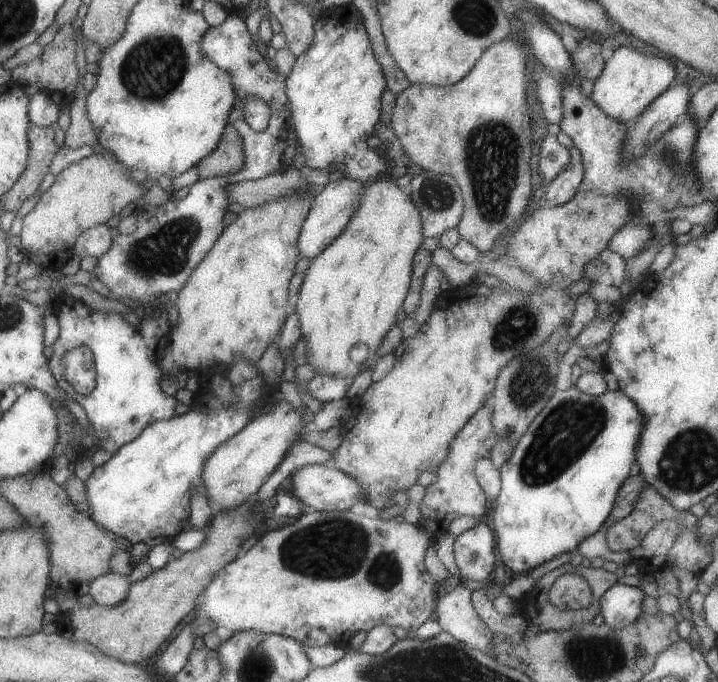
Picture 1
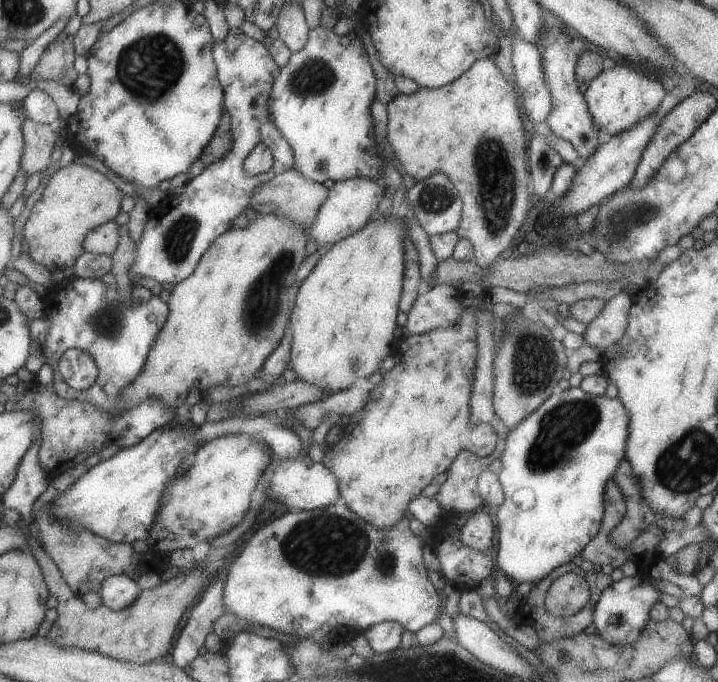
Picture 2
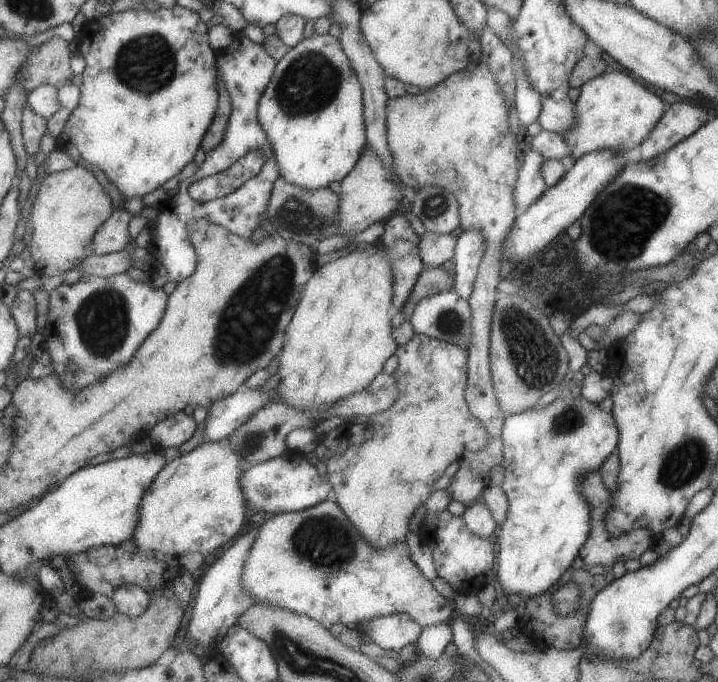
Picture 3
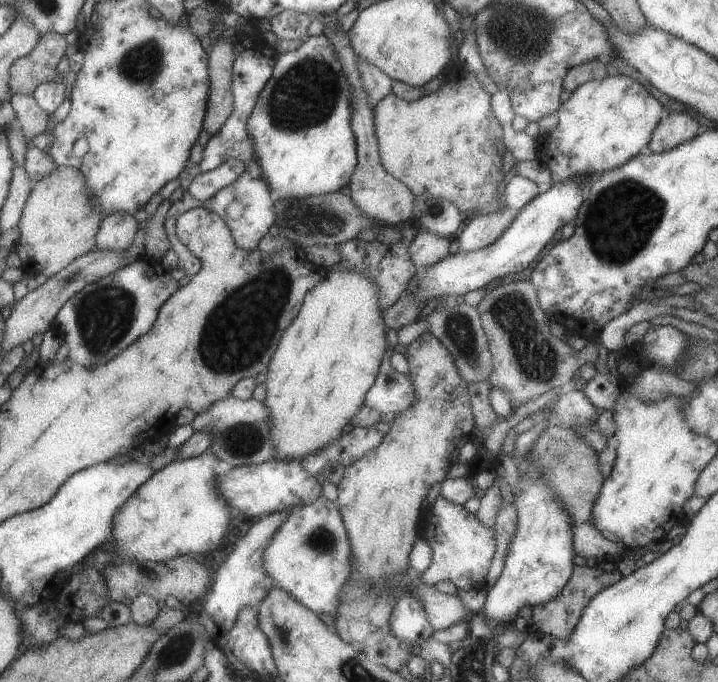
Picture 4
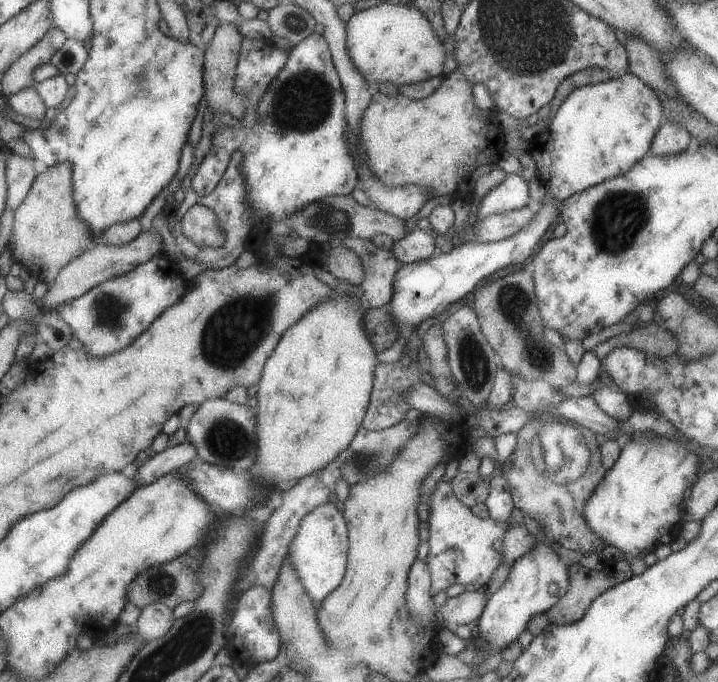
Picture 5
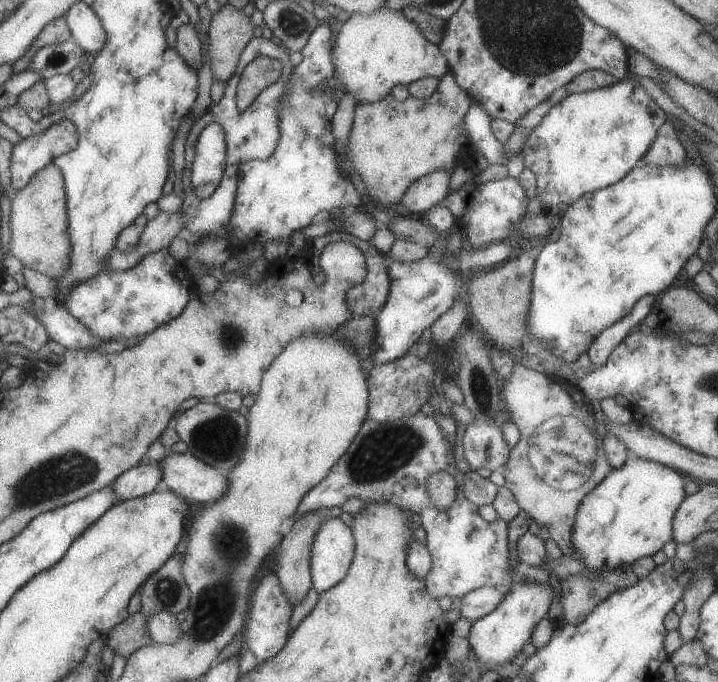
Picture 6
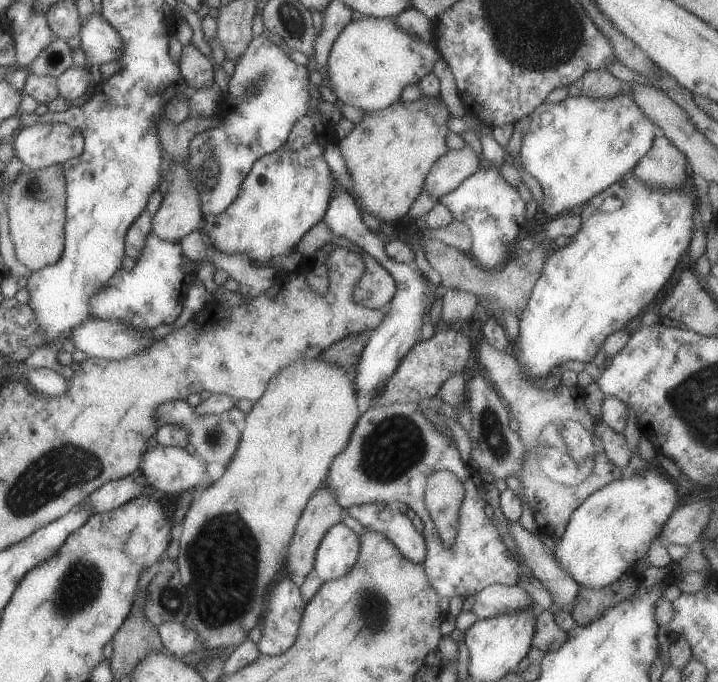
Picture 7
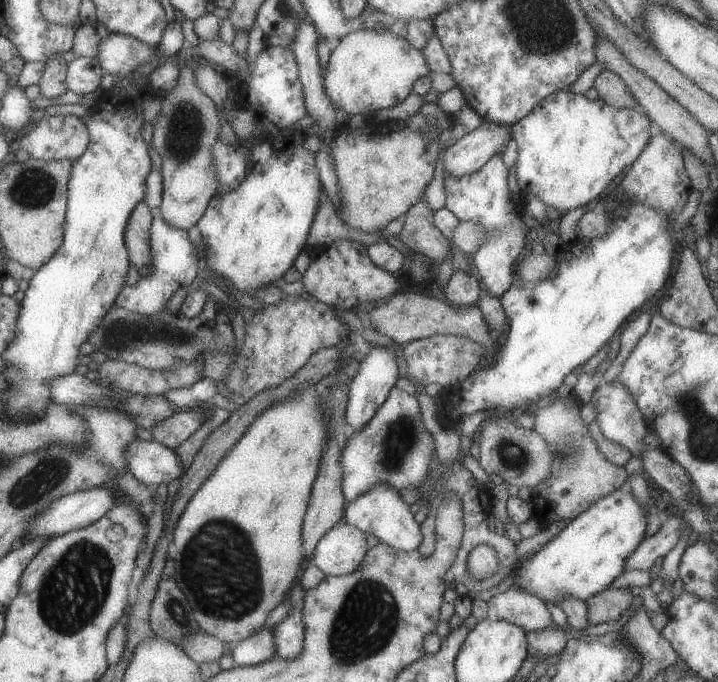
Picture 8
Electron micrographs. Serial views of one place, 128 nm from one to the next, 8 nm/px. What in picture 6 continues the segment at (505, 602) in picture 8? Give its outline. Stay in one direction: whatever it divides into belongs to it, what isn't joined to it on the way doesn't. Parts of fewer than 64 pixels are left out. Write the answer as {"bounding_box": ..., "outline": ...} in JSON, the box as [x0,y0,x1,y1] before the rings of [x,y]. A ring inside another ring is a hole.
{"bounding_box":[459,586,506,622],"outline":[[[497,586],[477,588],[463,596],[459,607],[461,616],[474,622],[490,614],[502,602],[505,594],[506,590]]]}

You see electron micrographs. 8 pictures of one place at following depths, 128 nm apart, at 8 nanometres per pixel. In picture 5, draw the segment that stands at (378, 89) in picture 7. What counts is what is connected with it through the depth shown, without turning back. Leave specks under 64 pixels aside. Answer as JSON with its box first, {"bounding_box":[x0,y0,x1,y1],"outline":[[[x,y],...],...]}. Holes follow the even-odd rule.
{"bounding_box":[345,3,447,87],"outline":[[[380,3],[359,12],[356,11],[345,25],[345,45],[348,56],[356,70],[371,87],[375,87],[376,83],[385,82],[391,82],[399,87],[445,74],[444,63],[447,52],[444,43],[435,35],[431,22],[423,15],[423,12],[410,4]]]}

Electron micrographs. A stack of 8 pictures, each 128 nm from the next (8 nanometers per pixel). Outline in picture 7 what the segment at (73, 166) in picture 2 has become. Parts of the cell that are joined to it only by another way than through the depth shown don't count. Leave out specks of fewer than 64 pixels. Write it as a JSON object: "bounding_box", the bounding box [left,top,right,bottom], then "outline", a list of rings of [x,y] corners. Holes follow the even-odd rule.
{"bounding_box":[5,164,67,271],"outline":[[[63,164],[21,170],[5,197],[17,259],[31,271],[56,264],[65,245],[67,182]]]}

